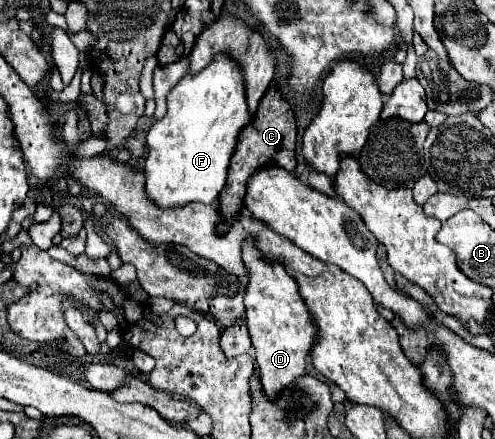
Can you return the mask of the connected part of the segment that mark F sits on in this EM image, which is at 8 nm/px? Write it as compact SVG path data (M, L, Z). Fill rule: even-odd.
M219 54L197 74L187 74L167 96L167 114L147 132L147 194L161 208L189 202L211 204L221 188L237 138L253 122L247 106L243 70L231 56Z

